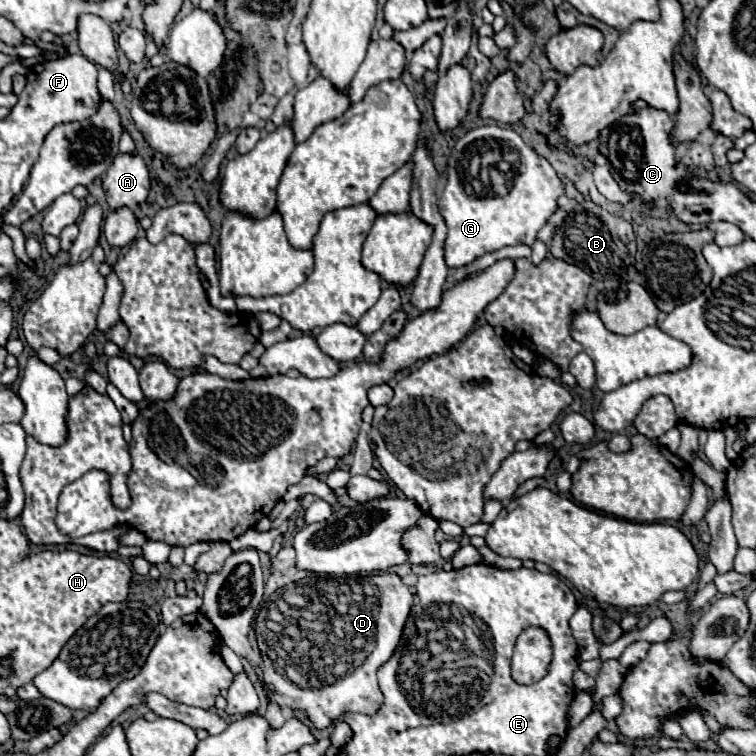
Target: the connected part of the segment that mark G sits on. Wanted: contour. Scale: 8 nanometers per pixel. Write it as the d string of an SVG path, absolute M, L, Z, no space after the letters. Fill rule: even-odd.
M490 124L466 132L456 142L456 152L450 152L446 166L446 188L438 198L438 210L448 226L448 236L444 242L444 258L448 268L466 266L478 256L500 250L504 246L532 246L538 230L558 210L556 200L562 194L564 184L556 176L556 170L544 156L526 146L514 130ZM486 154L494 154L490 162L482 162ZM462 156L468 156L466 164L460 164ZM494 158L508 160L514 166L514 186L504 196L492 192L492 186L484 186L484 180L480 180L480 170L496 164Z

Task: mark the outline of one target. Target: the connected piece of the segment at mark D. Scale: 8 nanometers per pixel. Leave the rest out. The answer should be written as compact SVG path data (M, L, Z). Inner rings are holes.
M370 574L370 576L308 576L308 578L302 578L298 582L292 582L280 590L276 590L268 600L266 604L262 606L262 610L258 612L256 616L256 636L258 636L258 646L260 646L260 652L262 652L262 670L264 670L264 684L266 688L272 692L272 700L276 700L280 706L290 706L294 710L304 710L310 720L314 722L316 728L328 728L332 720L340 718L344 712L362 712L362 714L374 714L380 704L382 704L382 692L378 688L378 682L376 682L376 670L390 660L390 656L394 654L398 642L400 642L400 636L402 636L402 628L404 628L404 622L410 614L410 608L412 608L412 592L410 588L400 580L398 574ZM294 614L300 614L296 618L296 624L292 624L292 618ZM312 648L320 648L322 652L310 652ZM284 674L292 674L292 680L288 680Z

